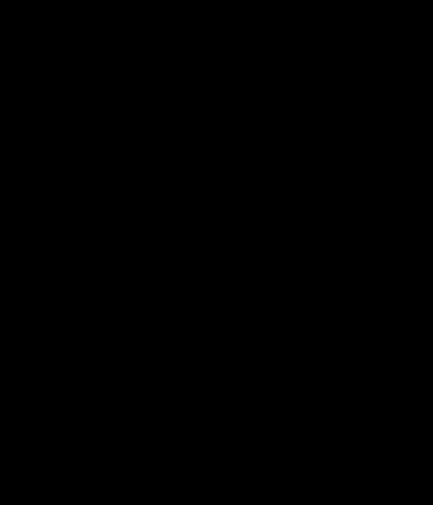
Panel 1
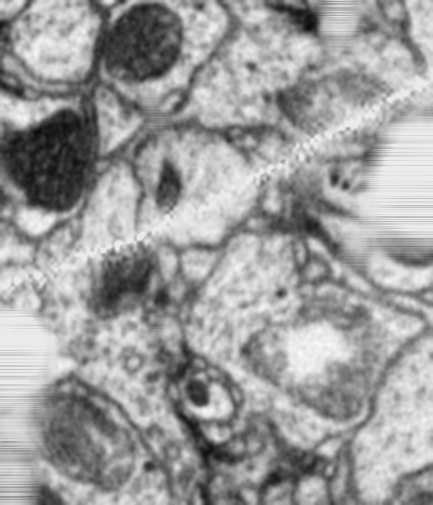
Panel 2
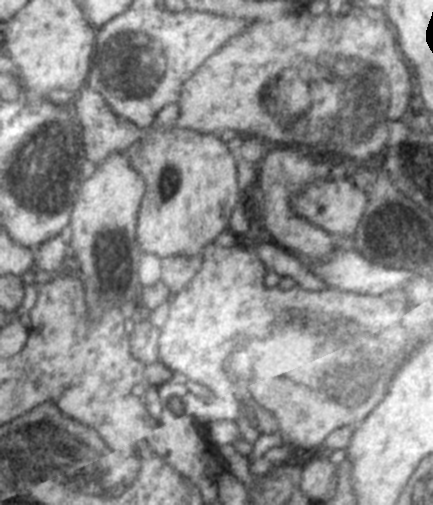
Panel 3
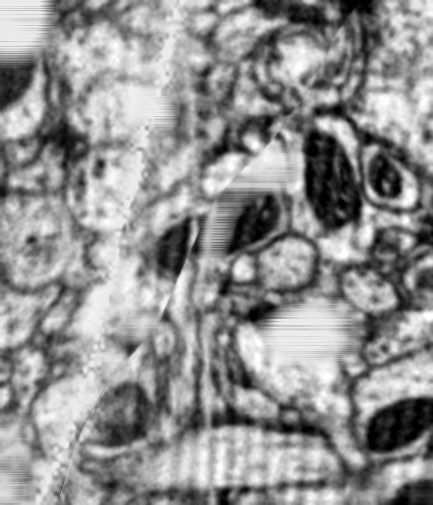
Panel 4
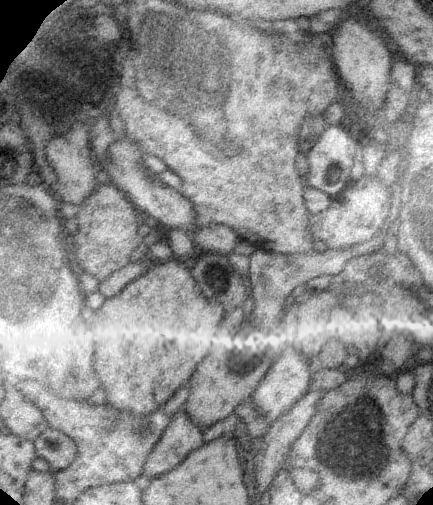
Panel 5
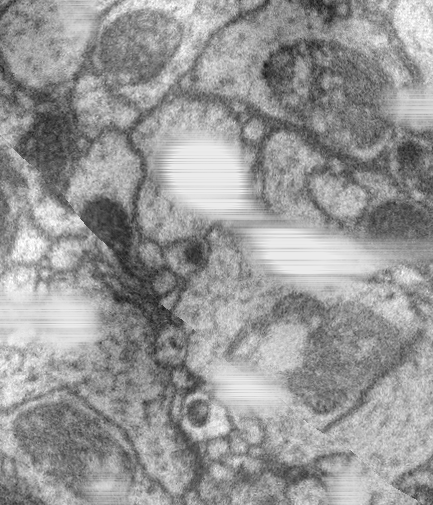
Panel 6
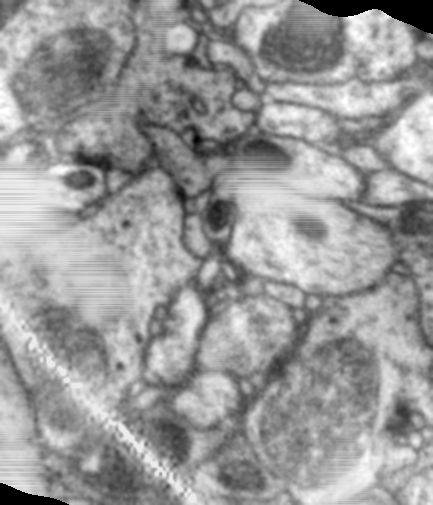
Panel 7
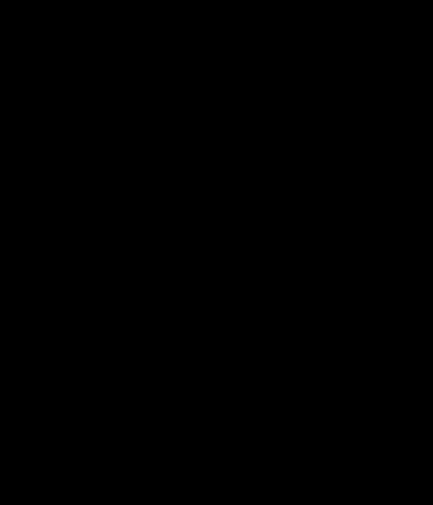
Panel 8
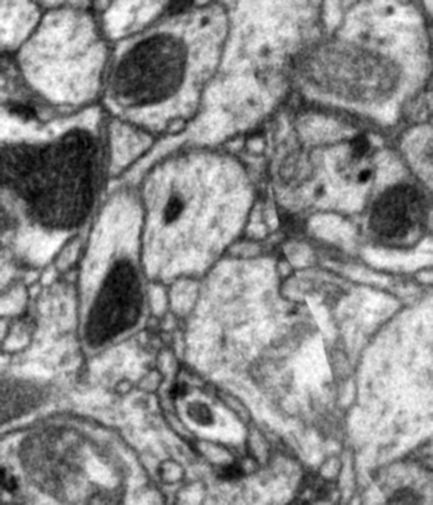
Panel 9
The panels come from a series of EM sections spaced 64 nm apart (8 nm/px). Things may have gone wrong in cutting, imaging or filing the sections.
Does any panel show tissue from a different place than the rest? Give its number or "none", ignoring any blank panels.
4

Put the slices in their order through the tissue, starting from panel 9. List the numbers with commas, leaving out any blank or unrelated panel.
9, 2, 3, 6, 7, 5

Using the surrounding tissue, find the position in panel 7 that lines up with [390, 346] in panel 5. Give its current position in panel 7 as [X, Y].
[211, 60]

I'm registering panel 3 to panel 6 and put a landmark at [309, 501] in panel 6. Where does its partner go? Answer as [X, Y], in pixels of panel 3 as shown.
[318, 484]

